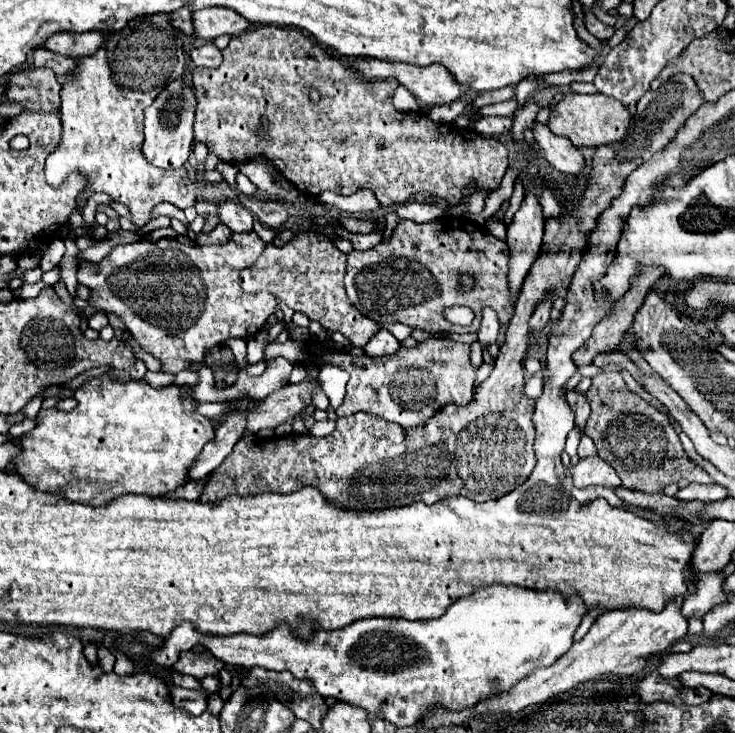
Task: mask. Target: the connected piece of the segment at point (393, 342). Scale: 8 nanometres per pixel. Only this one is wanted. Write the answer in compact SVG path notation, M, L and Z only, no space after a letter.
M381 328L381 332L377 332L377 336L373 336L373 340L369 342L369 348L365 348L365 352L375 358L375 356L393 354L399 348L401 348L401 342L391 332L387 332L385 328Z

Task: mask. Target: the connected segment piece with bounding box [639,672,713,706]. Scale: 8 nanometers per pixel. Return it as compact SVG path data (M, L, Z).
M653 672L651 676L647 676L641 684L639 684L639 698L641 702L657 702L657 700L669 700L671 704L691 704L691 706L699 706L709 702L709 698L713 696L711 690L707 690L705 686L695 686L695 688L687 688L681 684L679 678L673 680L661 680L661 676L657 676L657 672Z

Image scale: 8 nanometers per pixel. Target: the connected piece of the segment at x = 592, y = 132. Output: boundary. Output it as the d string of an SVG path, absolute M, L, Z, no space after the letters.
M567 92L555 106L551 108L551 116L547 120L547 126L553 134L569 138L577 148L581 146L603 146L613 144L617 140L623 140L627 126L629 126L631 114L627 108L605 94L575 94Z

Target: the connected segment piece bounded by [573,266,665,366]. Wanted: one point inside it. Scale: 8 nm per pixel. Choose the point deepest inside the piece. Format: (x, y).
(606, 336)

